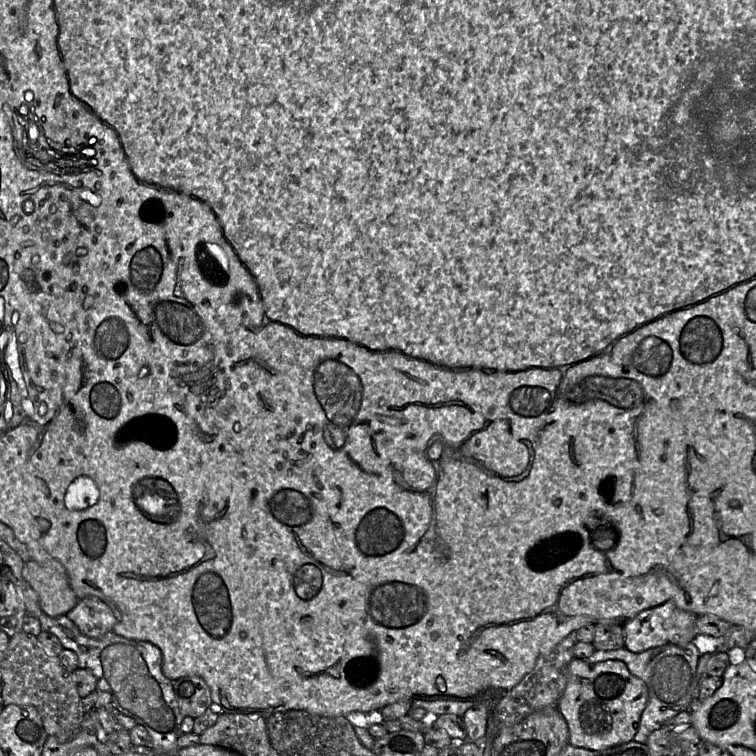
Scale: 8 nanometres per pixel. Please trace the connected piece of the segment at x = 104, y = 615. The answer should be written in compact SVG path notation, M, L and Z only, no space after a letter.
M97 597L79 600L65 616L78 627L83 635L93 639L101 638L113 631L117 622L111 608Z

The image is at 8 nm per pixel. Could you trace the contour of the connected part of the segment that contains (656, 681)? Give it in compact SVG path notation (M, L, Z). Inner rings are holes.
M694 638L684 647L674 644L647 649L642 652L631 652L626 647L615 650L595 650L586 662L596 663L606 660L622 660L629 671L636 677L643 680L648 687L648 702L642 713L641 720L634 740L639 743L646 743L649 735L663 726L670 718L684 710L688 710L694 703L693 690L695 677L697 681L697 667L702 646Z

